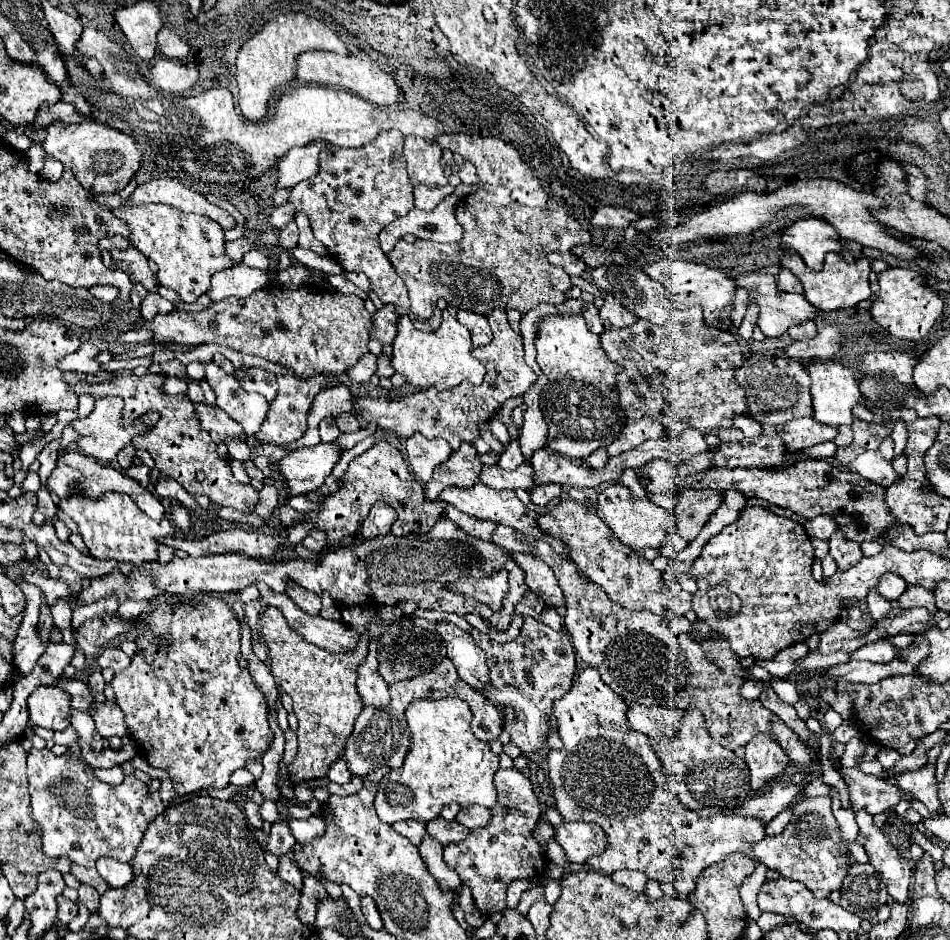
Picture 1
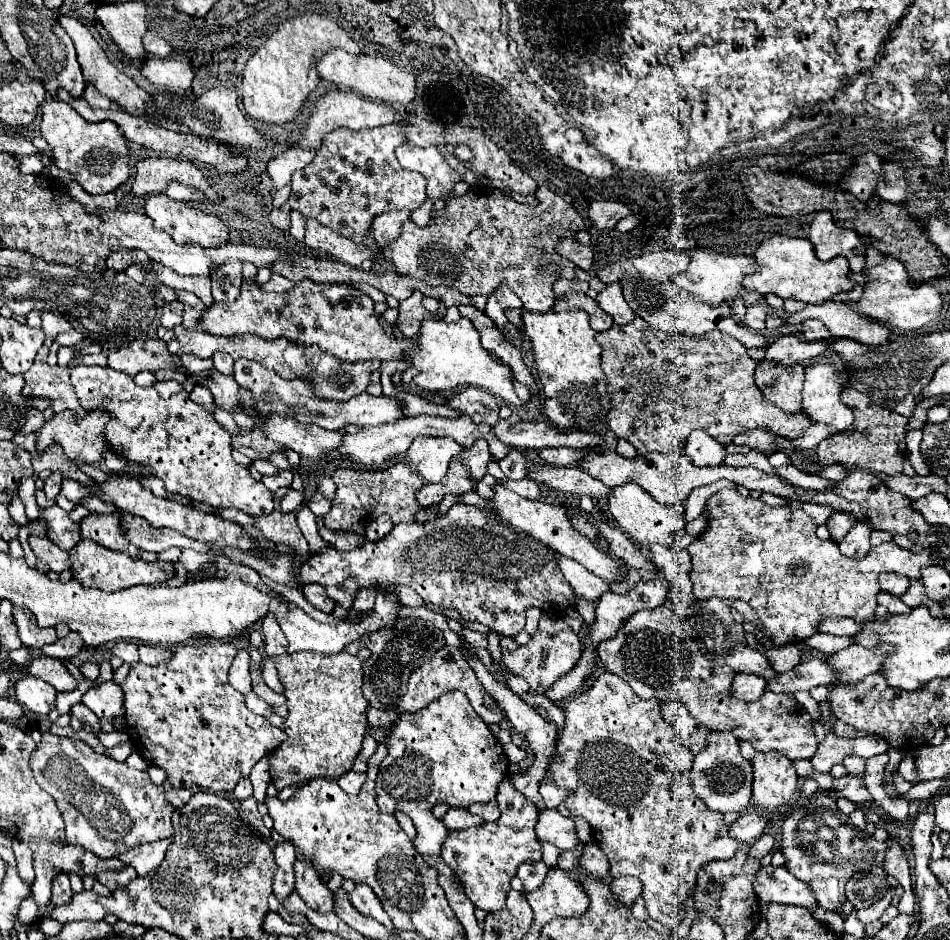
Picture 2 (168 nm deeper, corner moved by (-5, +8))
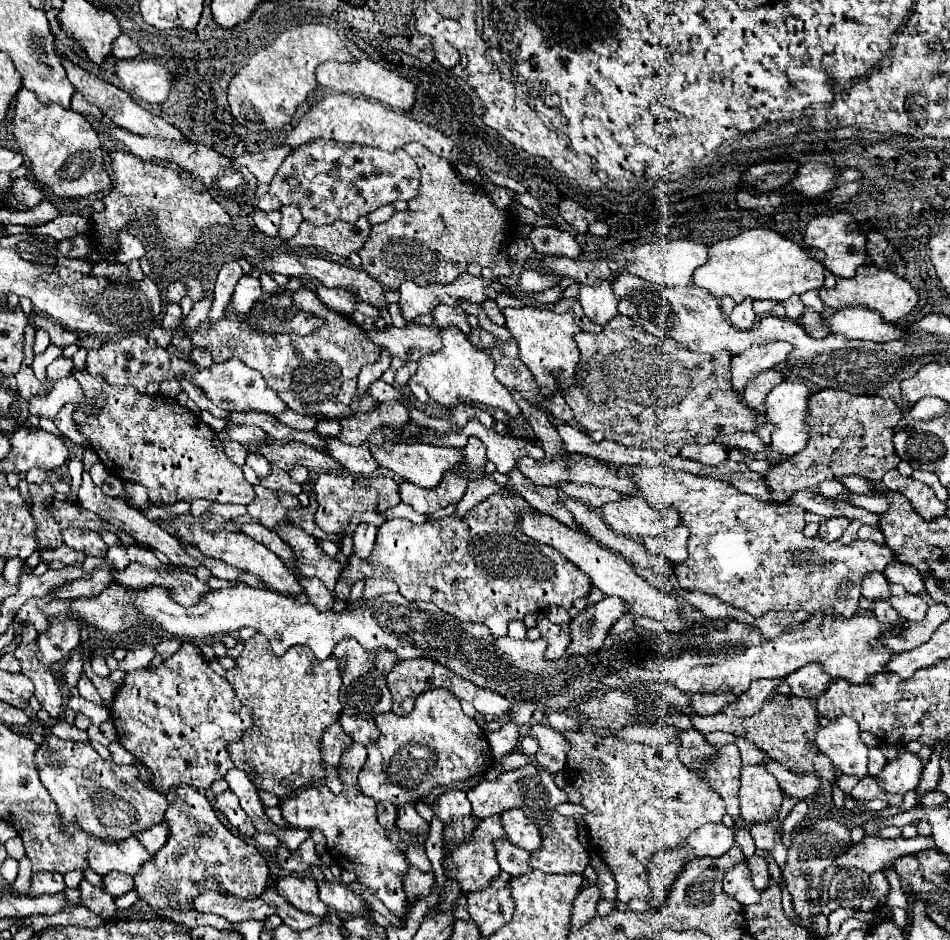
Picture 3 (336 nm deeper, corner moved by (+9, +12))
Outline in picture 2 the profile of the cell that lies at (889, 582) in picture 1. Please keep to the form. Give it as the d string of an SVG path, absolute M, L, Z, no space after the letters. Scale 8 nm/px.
M880 574L878 582L882 592L892 592L894 596L902 596L910 586L910 580L900 574Z

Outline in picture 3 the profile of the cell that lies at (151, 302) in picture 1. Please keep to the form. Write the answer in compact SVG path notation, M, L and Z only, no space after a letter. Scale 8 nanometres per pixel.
M166 304L164 314L162 314L162 328L166 330L176 330L180 326L182 320L182 312L178 304Z

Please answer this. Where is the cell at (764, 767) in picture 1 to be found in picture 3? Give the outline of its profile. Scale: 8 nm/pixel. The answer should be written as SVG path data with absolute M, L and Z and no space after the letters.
M762 764L742 766L740 776L740 814L746 822L774 820L782 806L782 790L778 780Z

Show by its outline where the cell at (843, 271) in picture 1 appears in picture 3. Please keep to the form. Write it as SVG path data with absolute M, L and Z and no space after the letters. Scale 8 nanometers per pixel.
M744 230L740 236L730 238L730 240L722 240L710 246L710 260L698 268L694 272L694 284L700 288L706 288L712 296L720 298L724 294L732 296L734 302L742 302L744 298L752 298L752 300L786 300L792 294L802 294L806 290L812 288L822 288L824 284L824 252L820 250L810 250L806 246L798 246L796 242L784 238L782 234L774 232L774 230Z

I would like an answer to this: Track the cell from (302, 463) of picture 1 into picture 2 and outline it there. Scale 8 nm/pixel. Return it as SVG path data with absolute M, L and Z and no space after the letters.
M412 416L412 418L400 418L396 420L394 424L384 424L384 426L370 426L370 428L362 428L358 434L344 434L344 440L342 440L342 446L340 446L340 452L342 454L350 454L352 462L356 464L364 464L366 470L380 470L380 468L386 468L388 464L392 464L394 460L400 460L406 450L412 446L412 442L420 436L434 436L434 438L444 438L444 436L452 436L458 444L462 444L464 448L472 446L478 438L486 438L489 450L494 456L494 460L502 460L508 456L508 452L512 450L512 446L504 444L502 440L496 438L494 430L480 422L472 422L470 416L460 416L456 420L450 420L450 418L438 418L438 416Z

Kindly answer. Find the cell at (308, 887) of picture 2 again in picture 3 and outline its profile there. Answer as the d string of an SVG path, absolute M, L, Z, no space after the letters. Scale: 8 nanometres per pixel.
M298 874L282 876L278 880L278 892L298 910L304 910L316 916L328 914L326 904L322 904L322 900L318 898L318 886L312 876L298 876Z

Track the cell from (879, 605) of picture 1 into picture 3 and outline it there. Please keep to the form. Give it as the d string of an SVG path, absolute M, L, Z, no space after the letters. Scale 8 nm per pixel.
M874 600L874 614L878 616L878 620L882 620L884 624L894 622L900 618L898 612L894 612L894 608L890 606L888 600Z

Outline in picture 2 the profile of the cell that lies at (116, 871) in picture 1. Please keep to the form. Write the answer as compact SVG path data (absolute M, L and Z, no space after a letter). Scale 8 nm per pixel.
M172 838L156 840L156 842L152 842L152 844L140 844L140 846L128 850L128 852L120 854L118 858L120 858L124 864L136 868L138 876L146 876L150 870L154 870L156 866L160 866L160 862L164 860L166 850L168 850L170 844L172 844Z

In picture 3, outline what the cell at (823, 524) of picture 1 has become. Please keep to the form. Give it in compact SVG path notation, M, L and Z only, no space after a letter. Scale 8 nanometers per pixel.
M830 518L826 522L820 524L820 536L826 540L826 542L832 542L832 540L838 540L842 536L842 532L848 528L850 520L846 518Z

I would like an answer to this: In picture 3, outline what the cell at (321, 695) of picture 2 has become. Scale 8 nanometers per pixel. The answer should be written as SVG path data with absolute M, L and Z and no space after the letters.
M254 634L244 642L236 664L236 670L226 672L226 680L234 686L240 702L252 710L254 730L228 750L234 764L250 776L258 790L268 790L278 798L286 798L306 784L322 782L326 776L320 750L322 732L338 722L342 712L338 700L340 660L330 656L320 662L310 648L302 646L291 647L284 656L274 656L268 638Z

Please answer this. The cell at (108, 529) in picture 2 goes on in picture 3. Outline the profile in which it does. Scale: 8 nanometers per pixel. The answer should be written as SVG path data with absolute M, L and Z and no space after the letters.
M68 528L64 532L64 544L74 548L74 550L78 550L78 552L84 552L86 556L100 556L100 558L104 558L106 552L108 552L108 546L100 538L100 534L90 532L86 528Z

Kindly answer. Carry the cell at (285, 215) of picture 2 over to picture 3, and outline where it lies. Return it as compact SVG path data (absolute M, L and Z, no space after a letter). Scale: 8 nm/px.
M258 210L254 214L254 224L258 230L262 230L266 236L276 236L278 234L278 226L280 226L280 212L274 210L274 212L264 212L264 210Z

